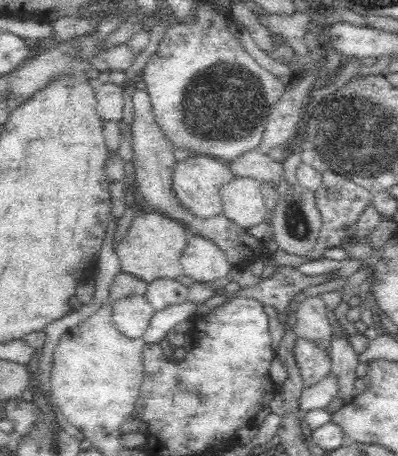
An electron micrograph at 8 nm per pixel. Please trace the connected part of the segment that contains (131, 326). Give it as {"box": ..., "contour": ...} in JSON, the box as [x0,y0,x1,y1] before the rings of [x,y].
{"box":[111,294,155,339],"contour":[[[134,294],[111,303],[112,322],[129,339],[141,338],[155,310],[145,296]]]}

